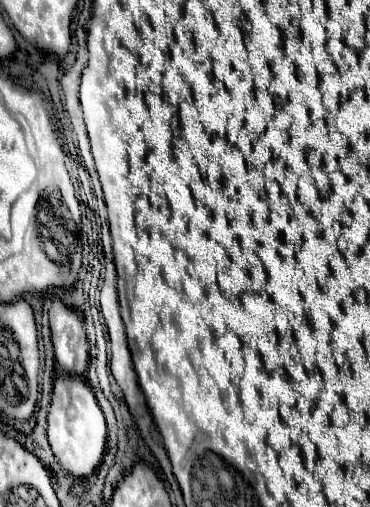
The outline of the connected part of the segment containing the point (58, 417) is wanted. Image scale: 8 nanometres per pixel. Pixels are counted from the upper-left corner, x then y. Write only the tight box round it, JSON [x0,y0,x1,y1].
[47,374,107,476]

